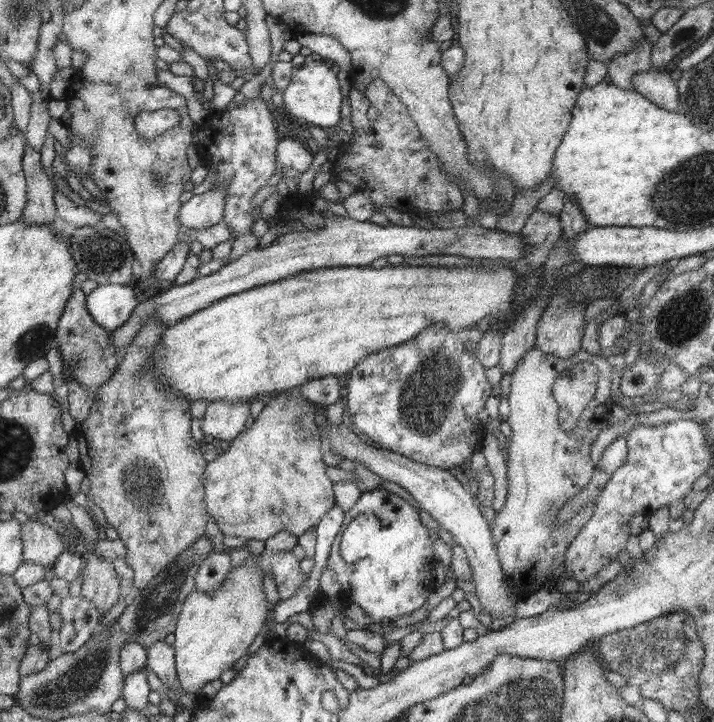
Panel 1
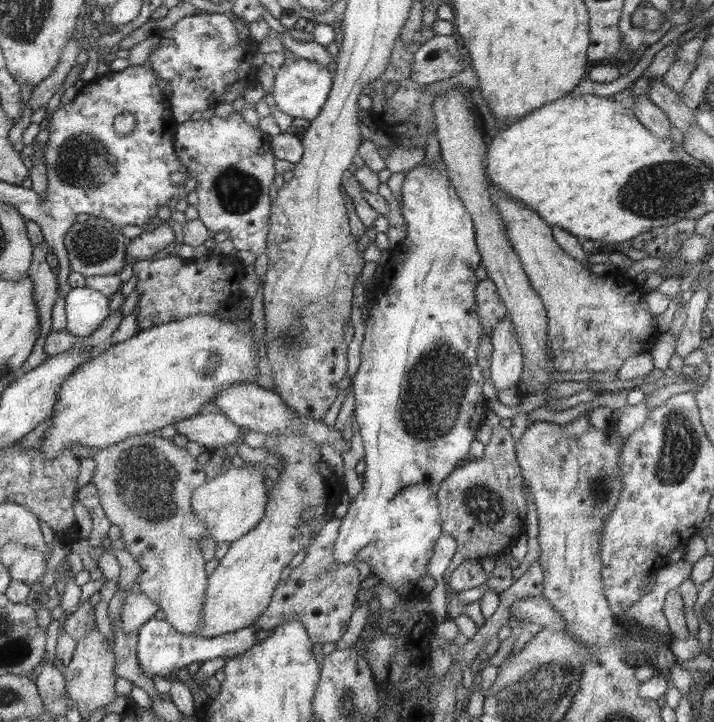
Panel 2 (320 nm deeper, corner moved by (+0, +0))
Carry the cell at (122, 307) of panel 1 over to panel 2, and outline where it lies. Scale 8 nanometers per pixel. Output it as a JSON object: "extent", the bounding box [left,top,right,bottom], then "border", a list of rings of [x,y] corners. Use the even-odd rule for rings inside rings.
{"extent":[64,286,111,340],"border":[[[72,286],[64,299],[66,330],[80,340],[88,338],[109,315],[108,303],[111,298],[85,286],[82,288]]]}

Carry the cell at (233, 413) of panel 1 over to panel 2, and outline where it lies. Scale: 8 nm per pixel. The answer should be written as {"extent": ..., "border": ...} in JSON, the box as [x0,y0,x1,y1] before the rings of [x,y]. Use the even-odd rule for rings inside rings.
{"extent":[175,403,240,451],"border":[[[206,403],[198,414],[175,424],[176,432],[186,436],[188,442],[198,442],[208,451],[234,444],[240,425],[234,424],[219,405]]]}

